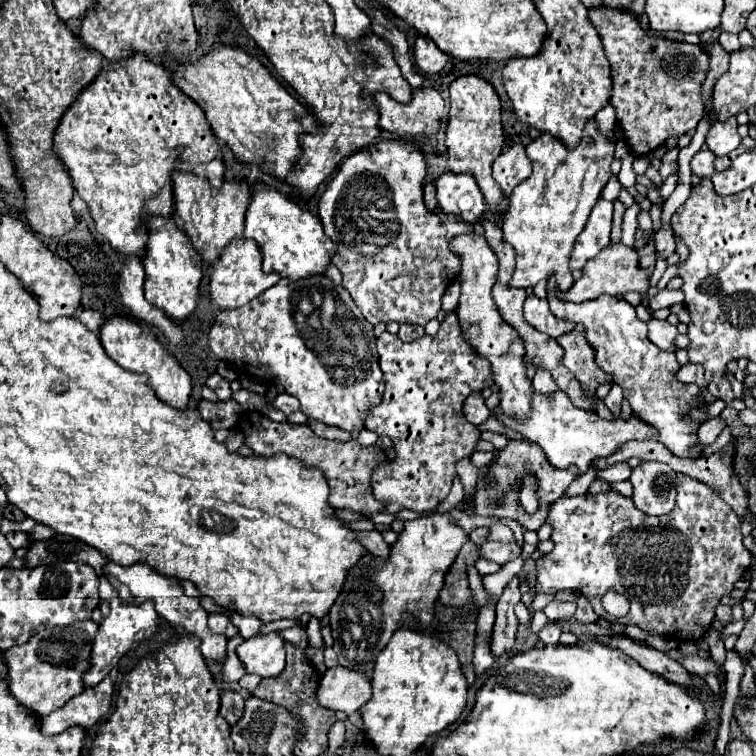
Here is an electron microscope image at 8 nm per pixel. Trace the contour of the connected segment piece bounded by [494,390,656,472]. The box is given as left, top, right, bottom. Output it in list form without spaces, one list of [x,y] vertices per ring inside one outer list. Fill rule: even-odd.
[[[556,392],[550,398],[542,394],[534,394],[532,398],[532,412],[524,424],[512,422],[512,418],[504,416],[498,410],[494,410],[494,416],[500,418],[508,428],[516,430],[524,438],[536,442],[548,456],[550,464],[556,468],[568,468],[568,466],[578,466],[580,472],[586,472],[592,466],[592,460],[596,458],[608,458],[614,454],[622,444],[630,440],[656,440],[656,428],[648,426],[646,422],[640,422],[634,414],[624,420],[622,416],[614,416],[612,420],[602,420],[596,412],[590,410],[580,410],[572,406],[570,398],[564,392]]]

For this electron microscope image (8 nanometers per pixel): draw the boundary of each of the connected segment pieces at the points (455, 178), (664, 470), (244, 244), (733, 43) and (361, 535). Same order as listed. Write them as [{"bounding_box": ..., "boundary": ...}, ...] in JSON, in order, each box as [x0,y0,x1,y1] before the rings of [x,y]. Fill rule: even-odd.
[{"bounding_box":[434,172,486,222],"boundary":[[[444,172],[434,184],[438,190],[438,204],[446,214],[456,214],[466,222],[476,222],[476,218],[482,216],[486,204],[472,174]]]},{"bounding_box":[632,462,676,516],"boundary":[[[640,462],[632,468],[632,500],[638,510],[652,516],[668,514],[676,498],[676,472],[662,462]]]},{"bounding_box":[210,238,280,310],"boundary":[[[242,238],[240,242],[232,240],[224,248],[224,254],[220,256],[220,260],[212,266],[210,300],[218,310],[238,308],[250,302],[252,298],[256,298],[258,294],[262,294],[264,290],[268,290],[270,286],[274,286],[278,280],[280,280],[280,274],[264,274],[264,270],[260,268],[260,246],[256,246],[256,242],[252,242],[250,238]]]},{"bounding_box":[718,32,740,52],"boundary":[[[722,32],[722,34],[718,36],[718,40],[720,40],[720,44],[722,44],[728,52],[734,52],[734,50],[738,50],[738,48],[740,48],[738,34],[728,34],[728,32]]]},{"bounding_box":[358,530,388,556],"boundary":[[[366,530],[366,532],[358,532],[358,542],[362,542],[362,546],[368,550],[368,552],[376,552],[380,556],[388,554],[388,544],[384,542],[384,538],[380,536],[378,530]]]}]

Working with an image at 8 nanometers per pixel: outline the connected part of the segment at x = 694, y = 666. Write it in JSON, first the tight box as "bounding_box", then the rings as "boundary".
{"bounding_box":[668,650,724,676],"boundary":[[[670,650],[668,652],[668,656],[670,658],[674,658],[674,660],[680,660],[682,662],[682,666],[690,672],[690,674],[698,674],[698,676],[706,676],[706,674],[714,674],[714,676],[722,676],[724,672],[722,672],[722,666],[718,666],[714,660],[712,660],[712,656],[706,656],[706,658],[702,658],[702,656],[682,656],[682,658],[678,658],[678,652],[676,650]]]}

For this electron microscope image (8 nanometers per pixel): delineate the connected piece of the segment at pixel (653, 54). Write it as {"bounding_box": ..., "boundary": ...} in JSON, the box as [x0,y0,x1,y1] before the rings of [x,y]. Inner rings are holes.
{"bounding_box":[590,6,708,156],"boundary":[[[606,6],[594,8],[594,10],[590,10],[590,20],[600,34],[604,50],[606,50],[606,58],[612,64],[612,82],[614,82],[612,104],[616,108],[618,124],[624,130],[624,136],[626,136],[626,142],[630,144],[632,154],[636,154],[636,156],[648,154],[654,148],[658,148],[660,144],[664,144],[670,136],[682,136],[688,130],[696,128],[696,124],[704,116],[702,82],[704,82],[706,70],[708,70],[708,54],[696,44],[674,42],[668,38],[660,40],[660,38],[644,34],[638,20],[626,8],[622,8],[622,10],[606,8]]]}

